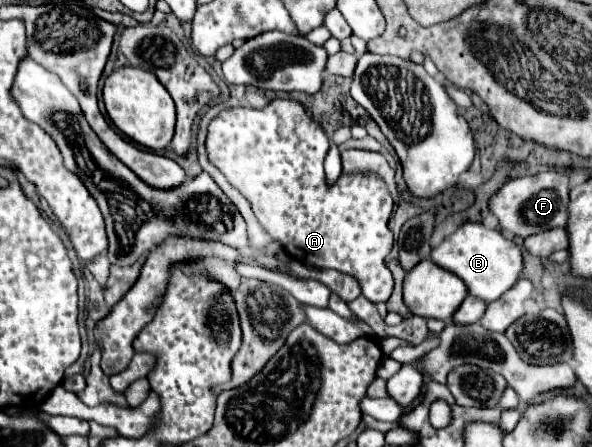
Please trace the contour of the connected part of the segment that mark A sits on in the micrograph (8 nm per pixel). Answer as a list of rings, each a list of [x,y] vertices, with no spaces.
[[[273,100],[263,110],[223,110],[209,124],[207,152],[209,160],[249,200],[259,224],[283,244],[291,258],[349,274],[357,278],[365,298],[387,302],[393,292],[393,276],[385,266],[385,256],[393,248],[387,226],[393,210],[391,194],[381,178],[363,174],[343,174],[327,188],[323,160],[329,138],[299,102]]]

